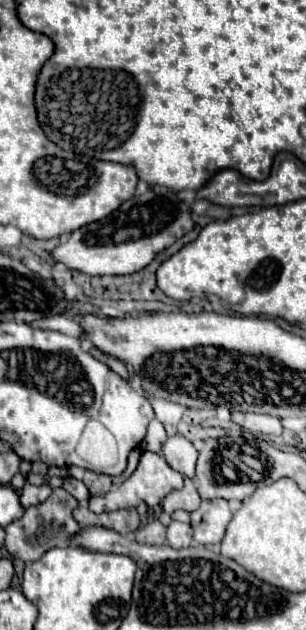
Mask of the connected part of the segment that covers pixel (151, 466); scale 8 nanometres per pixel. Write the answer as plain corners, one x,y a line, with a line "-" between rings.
143,452
137,470
117,490
113,490
105,496
93,496
89,500
89,510
95,512
95,514
101,514
101,512
107,512
107,510
137,508
141,502
145,502
147,506
157,506
169,494
169,490
179,490
179,488
183,488
183,476
179,472
175,472
173,468
169,468
161,454

